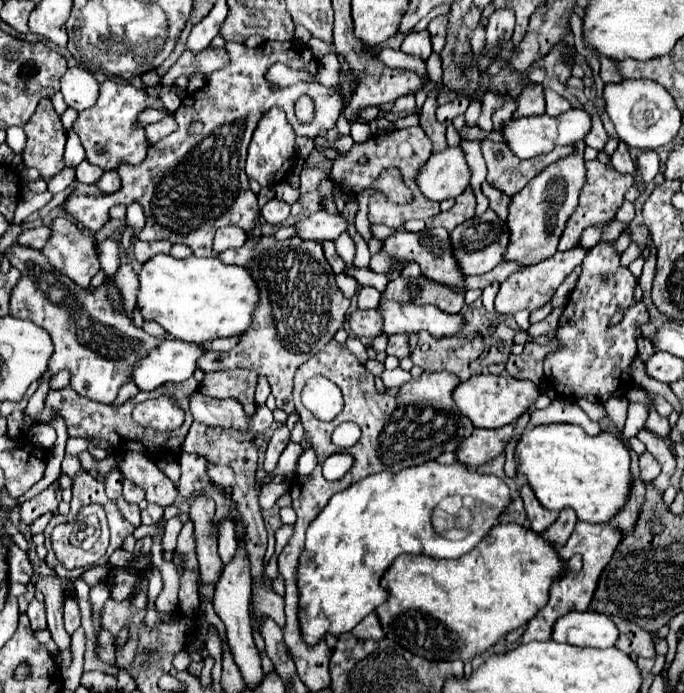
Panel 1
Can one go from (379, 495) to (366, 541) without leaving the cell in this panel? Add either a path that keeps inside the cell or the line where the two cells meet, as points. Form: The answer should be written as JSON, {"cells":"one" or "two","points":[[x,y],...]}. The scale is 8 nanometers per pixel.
{"cells":"one","points":[[383,519]]}

